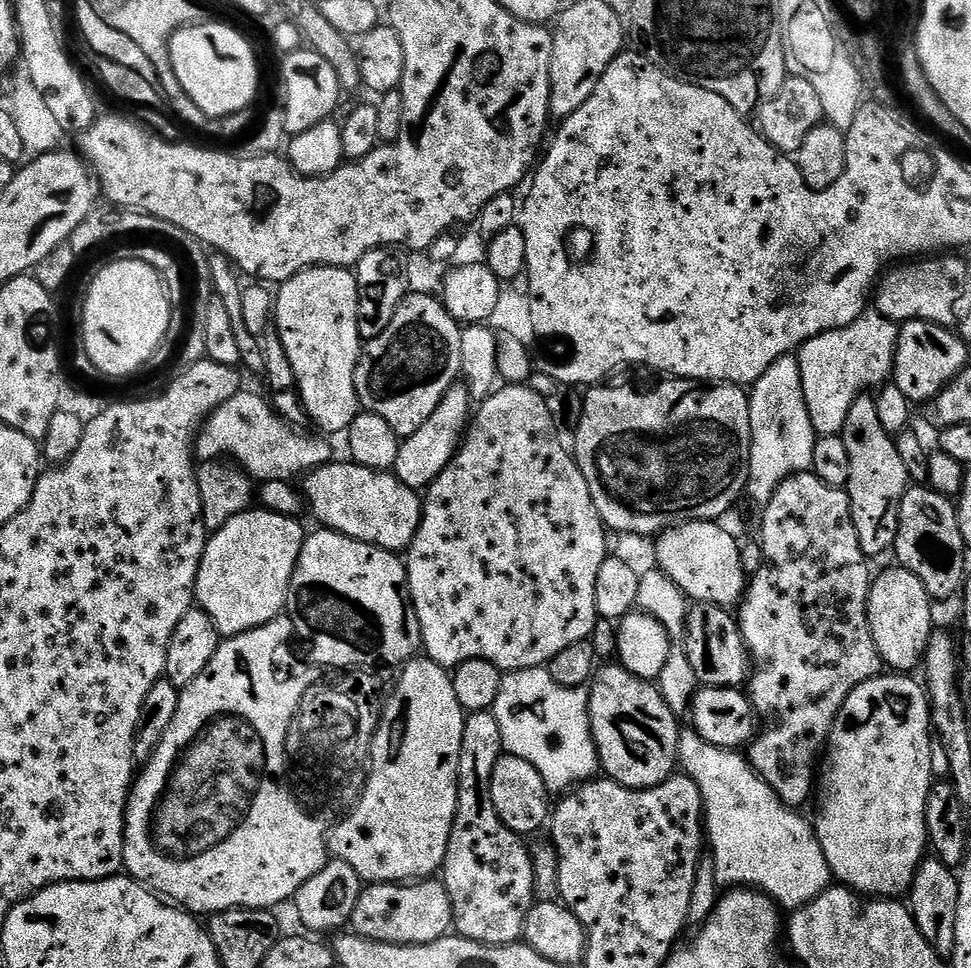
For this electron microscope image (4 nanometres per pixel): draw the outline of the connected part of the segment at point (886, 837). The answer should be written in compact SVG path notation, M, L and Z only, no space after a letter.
M881 674L874 677L873 680L862 682L848 695L838 718L832 723L826 751L823 753L822 763L818 768L818 779L814 784L814 805L816 804L814 827L818 842L822 846L822 854L826 854L826 862L830 866L833 877L841 885L851 888L853 892L860 893L864 898L903 897L903 892L905 895L911 889L914 874L920 868L920 862L925 859L926 849L929 847L928 831L926 830L926 798L934 783L934 777L932 777L934 736L930 731L932 722L925 685L919 679L916 681L911 680L912 678L908 674Z

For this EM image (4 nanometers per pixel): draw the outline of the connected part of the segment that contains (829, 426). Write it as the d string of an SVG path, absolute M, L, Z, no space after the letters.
M865 310L858 319L850 322L850 326L842 326L838 330L818 334L800 345L798 359L801 368L802 392L805 395L806 410L809 411L810 422L813 423L813 430L816 431L817 437L838 436L853 401L869 390L879 389L891 377L897 331L897 325L887 320L881 312Z

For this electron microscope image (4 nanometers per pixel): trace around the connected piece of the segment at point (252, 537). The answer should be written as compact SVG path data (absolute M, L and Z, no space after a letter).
M249 510L230 518L226 526L207 537L202 562L198 566L195 603L214 622L221 637L237 636L254 630L285 611L290 578L300 557L306 531L295 516L283 516L263 510Z

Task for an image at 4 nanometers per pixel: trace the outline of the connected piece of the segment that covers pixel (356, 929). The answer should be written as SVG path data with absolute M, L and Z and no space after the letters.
M439 879L403 884L368 884L354 906L350 921L353 933L375 944L429 944L449 935L452 928L450 894Z

